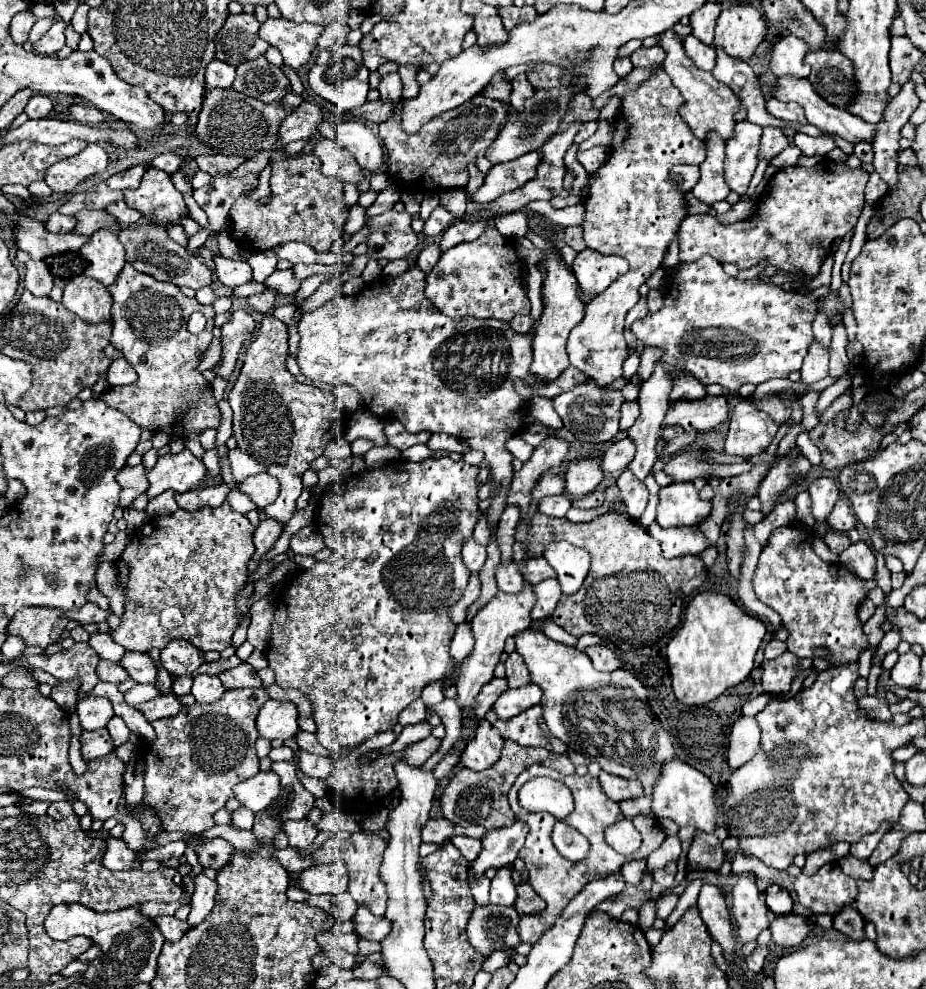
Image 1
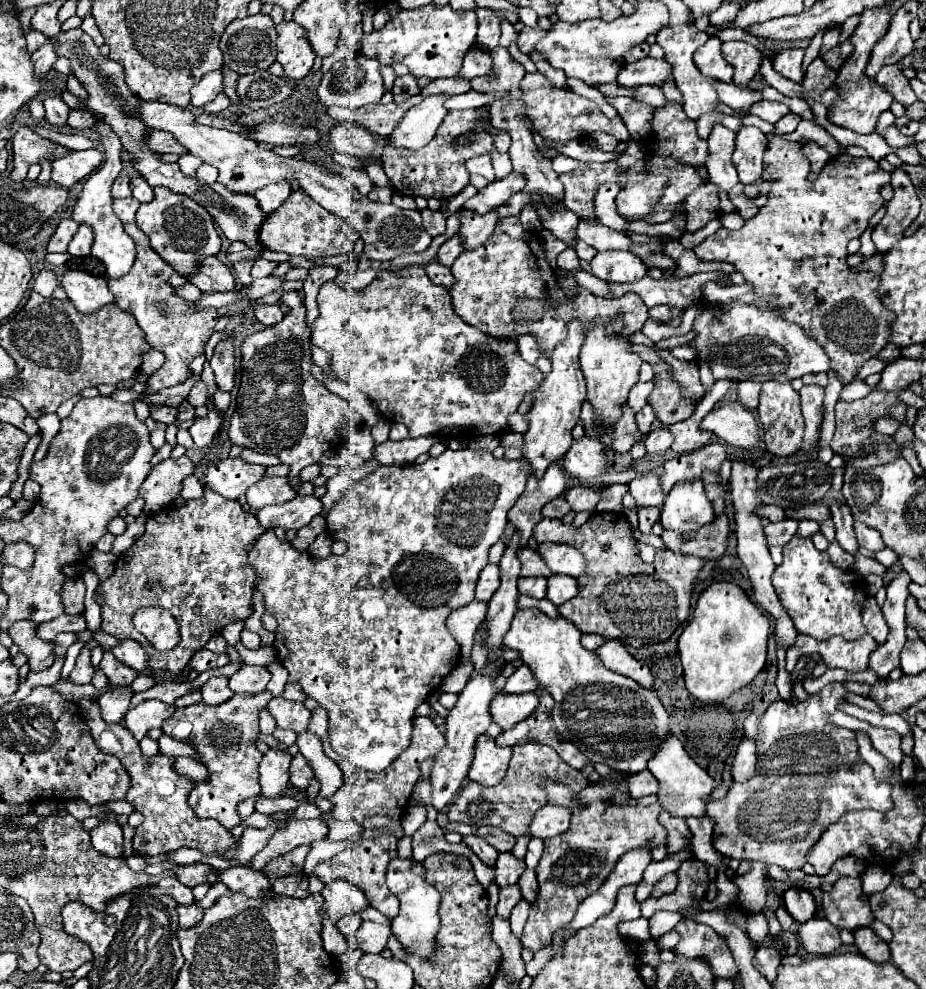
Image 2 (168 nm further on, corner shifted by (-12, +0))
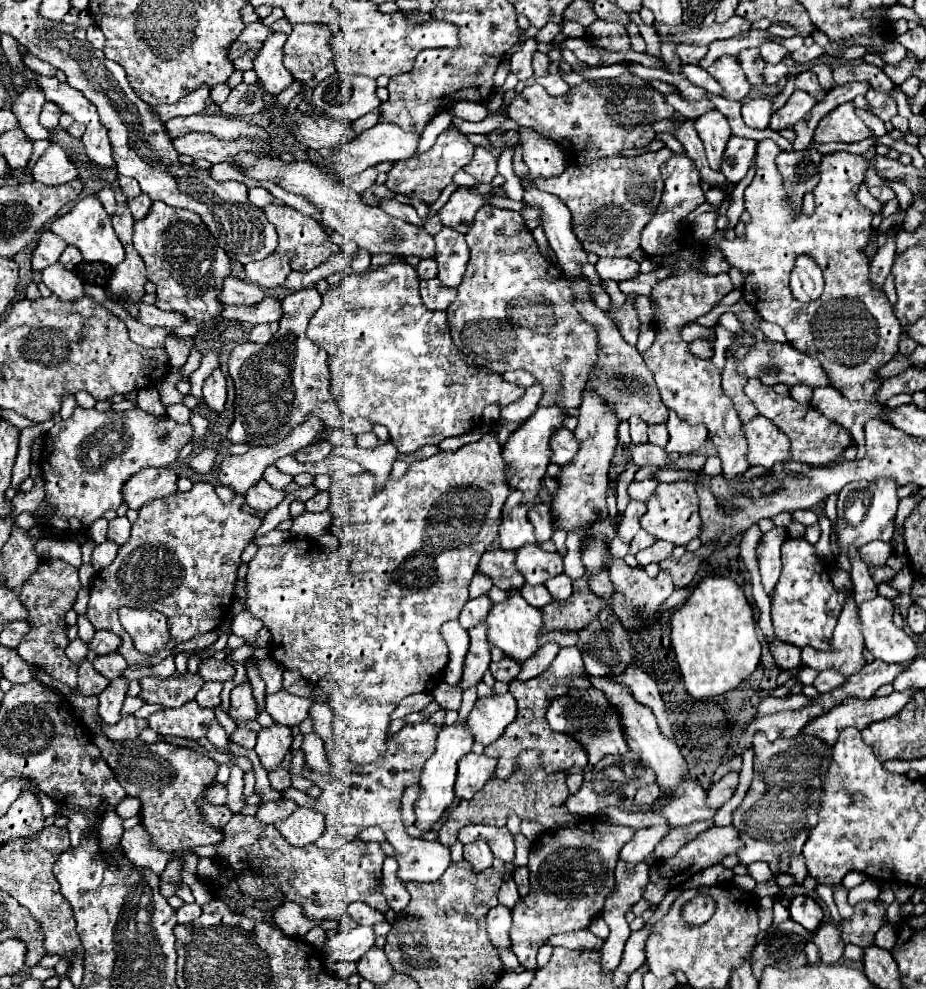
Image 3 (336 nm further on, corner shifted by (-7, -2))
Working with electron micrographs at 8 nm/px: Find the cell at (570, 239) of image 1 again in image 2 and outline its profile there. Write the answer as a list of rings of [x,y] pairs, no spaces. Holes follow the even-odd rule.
[[[578,240],[578,244],[576,244],[576,254],[578,254],[578,258],[580,258],[582,262],[590,262],[590,260],[596,256],[596,250],[594,250],[592,246],[588,246],[588,244],[584,244],[582,240]]]

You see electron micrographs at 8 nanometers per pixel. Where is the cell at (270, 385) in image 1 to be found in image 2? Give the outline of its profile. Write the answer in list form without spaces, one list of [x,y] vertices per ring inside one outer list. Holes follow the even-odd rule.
[[[286,292],[280,301],[290,308],[284,320],[248,336],[240,346],[242,372],[238,406],[230,418],[228,436],[236,446],[260,454],[276,454],[282,464],[290,466],[288,480],[294,490],[298,490],[302,484],[298,480],[300,470],[308,464],[316,464],[324,452],[332,450],[342,430],[346,440],[346,436],[362,424],[362,418],[344,398],[328,392],[310,372],[310,328],[306,324],[306,306],[300,292]]]

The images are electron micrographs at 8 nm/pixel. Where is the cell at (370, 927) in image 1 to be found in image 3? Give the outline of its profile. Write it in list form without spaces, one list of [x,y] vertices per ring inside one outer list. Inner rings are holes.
[[[357,926],[349,932],[335,934],[323,946],[323,956],[327,962],[361,960],[375,946],[375,932],[371,926]]]

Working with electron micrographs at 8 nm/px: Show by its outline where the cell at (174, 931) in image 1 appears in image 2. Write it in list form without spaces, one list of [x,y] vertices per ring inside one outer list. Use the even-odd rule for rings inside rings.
[[[192,904],[192,906],[178,906],[176,912],[178,912],[178,918],[180,918],[180,928],[196,926],[200,922],[202,914],[204,914],[204,910],[200,906],[196,906],[196,904]]]

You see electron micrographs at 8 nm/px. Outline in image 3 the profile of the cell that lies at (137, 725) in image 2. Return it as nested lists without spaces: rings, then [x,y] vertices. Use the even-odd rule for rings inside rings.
[[[133,714],[121,718],[115,726],[103,726],[103,732],[107,732],[107,738],[111,740],[135,740],[141,730],[149,728],[149,720],[145,718],[137,718]]]

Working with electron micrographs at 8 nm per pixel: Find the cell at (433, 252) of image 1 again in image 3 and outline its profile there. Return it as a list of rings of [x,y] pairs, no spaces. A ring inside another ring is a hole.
[[[437,278],[435,280],[421,280],[421,298],[423,304],[431,310],[447,310],[447,306],[455,300],[457,290],[443,286]]]

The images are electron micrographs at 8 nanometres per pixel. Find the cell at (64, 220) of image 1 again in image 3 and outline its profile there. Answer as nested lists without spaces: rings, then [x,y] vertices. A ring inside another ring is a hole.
[[[45,230],[45,232],[41,234],[39,246],[37,246],[35,252],[33,252],[33,262],[31,262],[33,270],[45,270],[47,266],[55,264],[65,248],[67,248],[65,240],[61,240],[55,232]]]

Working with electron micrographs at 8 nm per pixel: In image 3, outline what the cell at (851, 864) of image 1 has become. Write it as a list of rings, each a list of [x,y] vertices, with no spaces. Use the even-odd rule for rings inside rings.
[[[865,880],[862,884],[849,890],[849,904],[857,904],[862,901],[875,901],[879,896],[879,882],[877,880]]]

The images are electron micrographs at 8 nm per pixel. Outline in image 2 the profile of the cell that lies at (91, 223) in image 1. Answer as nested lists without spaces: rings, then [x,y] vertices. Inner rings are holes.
[[[80,226],[76,236],[72,238],[70,246],[68,246],[68,252],[72,256],[88,256],[90,254],[90,246],[92,246],[92,230],[90,226]]]

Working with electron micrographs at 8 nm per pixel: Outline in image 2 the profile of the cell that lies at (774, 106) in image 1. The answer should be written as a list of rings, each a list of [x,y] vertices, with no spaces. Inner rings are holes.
[[[762,100],[762,102],[752,104],[748,112],[754,114],[754,116],[760,116],[762,120],[766,120],[766,122],[770,122],[770,124],[776,124],[776,122],[778,122],[786,112],[788,112],[788,108],[786,108],[782,102]]]

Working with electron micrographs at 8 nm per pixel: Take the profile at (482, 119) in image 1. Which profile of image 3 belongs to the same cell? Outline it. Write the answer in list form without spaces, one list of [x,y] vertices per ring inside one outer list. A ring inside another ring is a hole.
[[[449,126],[447,130],[443,130],[439,134],[439,138],[437,138],[437,142],[433,144],[431,150],[427,150],[423,154],[417,154],[409,160],[393,162],[393,168],[387,172],[385,186],[389,190],[393,190],[395,194],[405,194],[407,198],[419,198],[427,206],[431,206],[439,198],[441,190],[447,184],[453,182],[451,180],[453,174],[457,170],[461,170],[471,160],[473,152],[475,152],[475,146],[469,142],[469,138],[463,132],[459,132],[455,126]]]

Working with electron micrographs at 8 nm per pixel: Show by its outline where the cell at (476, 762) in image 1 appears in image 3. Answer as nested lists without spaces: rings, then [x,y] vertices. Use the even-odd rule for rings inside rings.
[[[469,752],[459,760],[457,770],[457,782],[455,782],[455,794],[457,798],[473,798],[475,792],[479,792],[495,774],[497,758],[489,758],[485,754]]]

